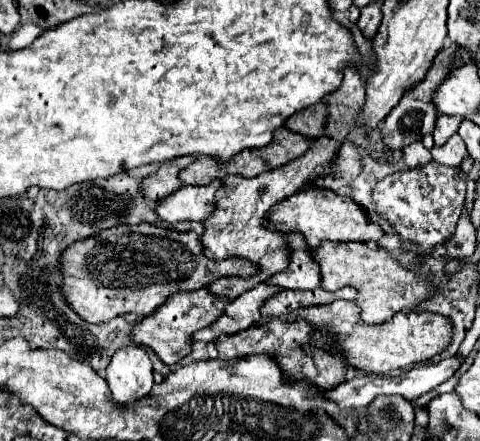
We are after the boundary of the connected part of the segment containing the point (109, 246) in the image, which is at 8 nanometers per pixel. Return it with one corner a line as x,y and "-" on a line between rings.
145,222
137,226
121,224
73,242
61,254
61,292
79,318
101,324
121,314
149,316
175,292
205,288
221,276
251,276
255,272
257,266
241,258
227,258
219,264
209,260
201,254
199,236
191,230
177,232

